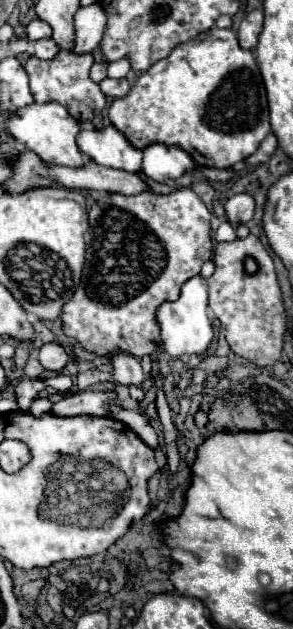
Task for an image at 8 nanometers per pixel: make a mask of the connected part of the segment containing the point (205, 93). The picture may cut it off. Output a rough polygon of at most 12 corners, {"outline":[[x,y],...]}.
{"outline":[[214,27],[108,117],[228,169],[270,133],[254,53]]}

